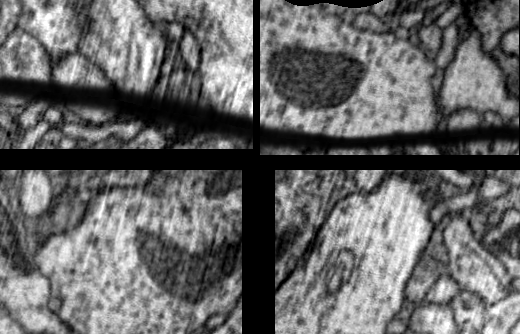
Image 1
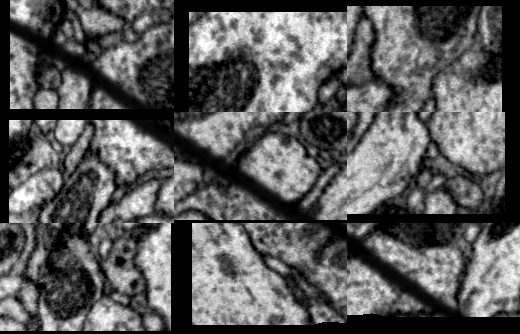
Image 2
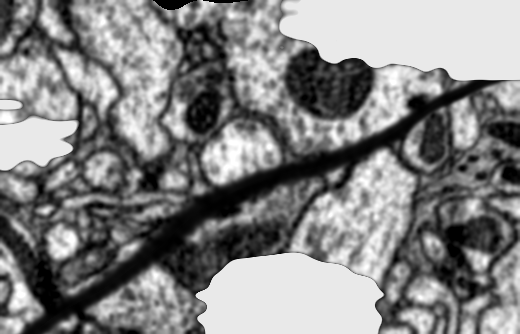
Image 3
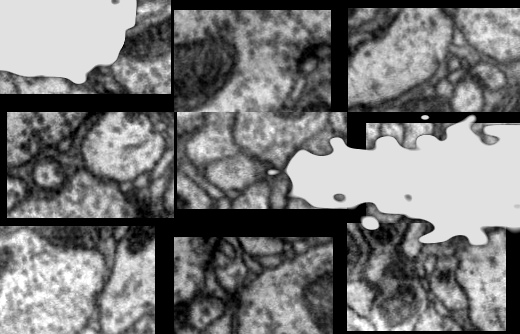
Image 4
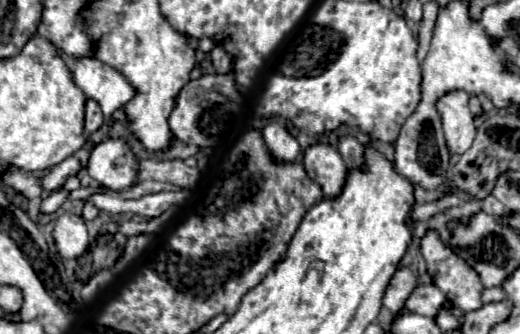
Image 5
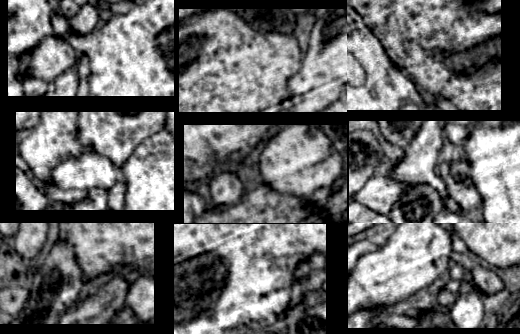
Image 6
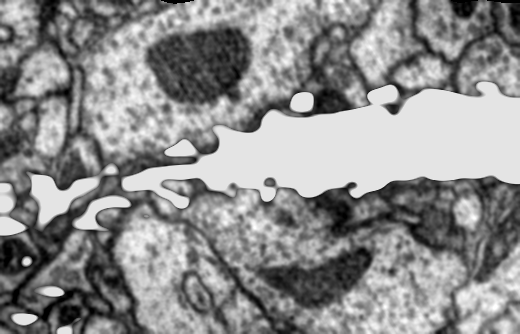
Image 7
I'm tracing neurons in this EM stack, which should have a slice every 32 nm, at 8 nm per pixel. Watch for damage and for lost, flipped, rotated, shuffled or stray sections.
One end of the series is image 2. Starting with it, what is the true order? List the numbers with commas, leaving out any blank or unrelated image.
2, 4, 6, 7, 1, 5, 3

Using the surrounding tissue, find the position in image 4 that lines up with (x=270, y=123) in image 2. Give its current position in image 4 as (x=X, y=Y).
(x=267, y=111)

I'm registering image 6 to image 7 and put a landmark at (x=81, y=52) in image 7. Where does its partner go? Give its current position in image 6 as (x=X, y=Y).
(x=89, y=36)

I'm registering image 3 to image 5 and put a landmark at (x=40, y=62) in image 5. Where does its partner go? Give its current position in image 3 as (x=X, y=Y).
(x=34, y=61)

